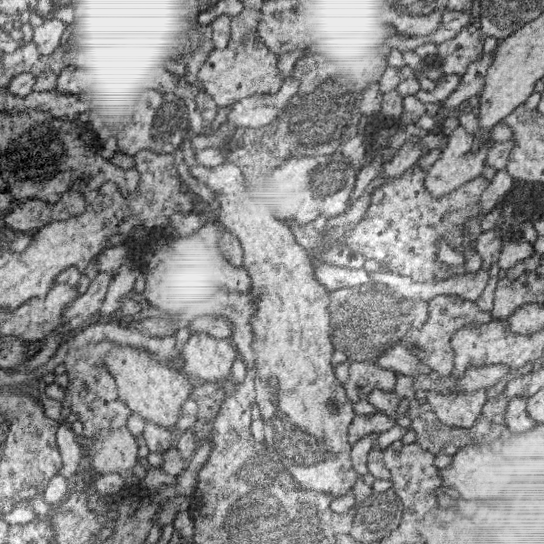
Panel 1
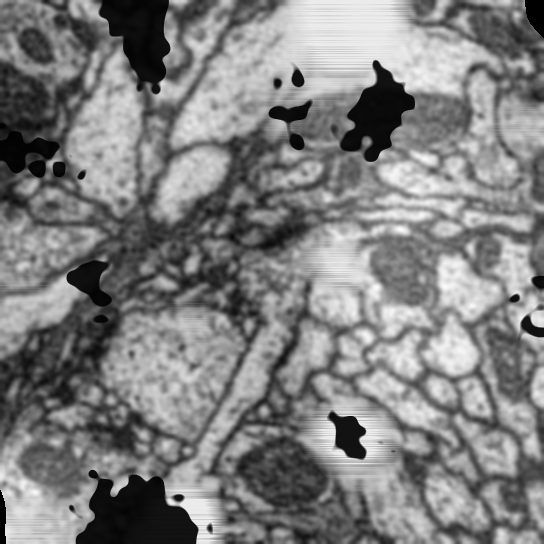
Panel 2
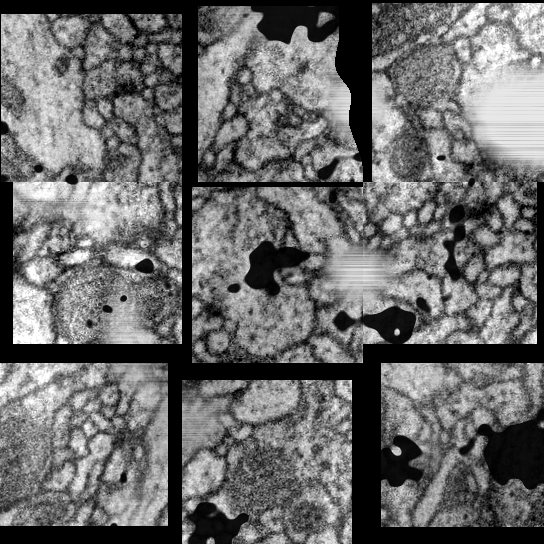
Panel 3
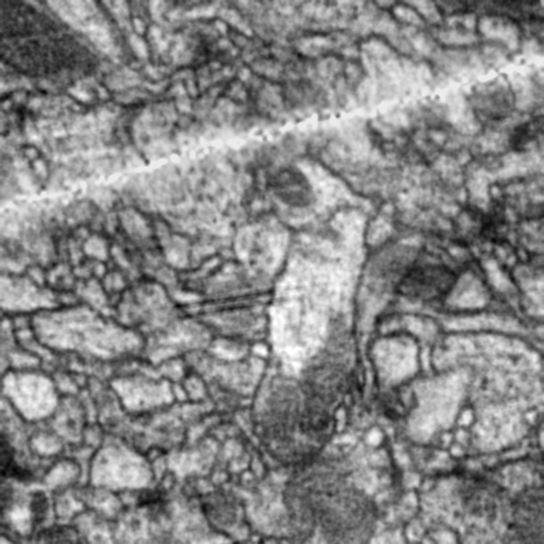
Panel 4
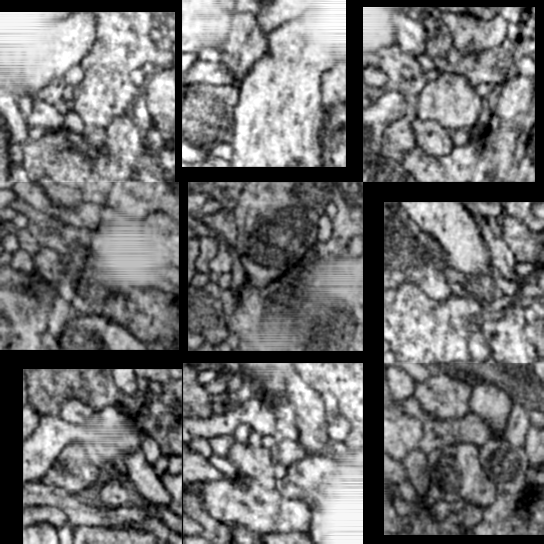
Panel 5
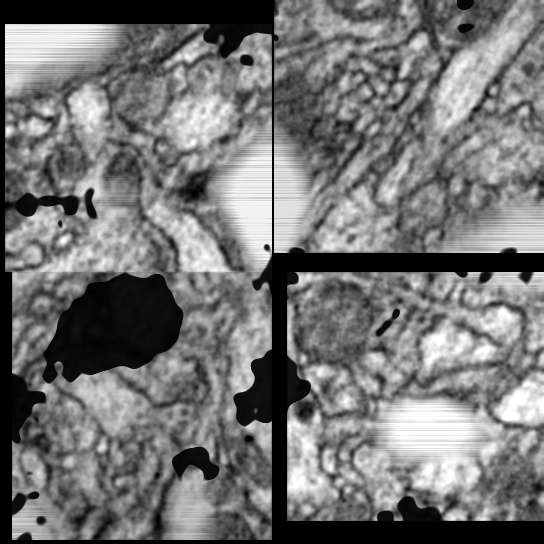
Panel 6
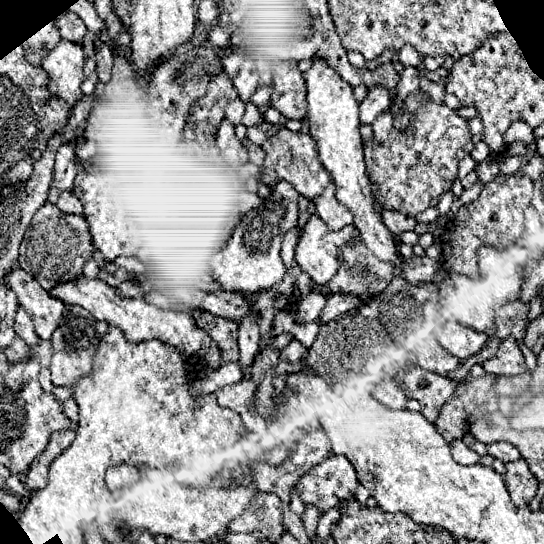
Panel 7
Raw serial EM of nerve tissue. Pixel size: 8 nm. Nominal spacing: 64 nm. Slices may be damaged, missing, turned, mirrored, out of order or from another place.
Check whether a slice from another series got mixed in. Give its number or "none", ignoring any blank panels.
2

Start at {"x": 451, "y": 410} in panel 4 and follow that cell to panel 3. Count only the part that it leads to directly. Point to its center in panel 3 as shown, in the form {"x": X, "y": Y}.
{"x": 420, "y": 376}

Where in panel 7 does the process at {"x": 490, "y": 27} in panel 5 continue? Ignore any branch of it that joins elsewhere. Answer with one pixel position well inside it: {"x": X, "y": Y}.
{"x": 510, "y": 361}

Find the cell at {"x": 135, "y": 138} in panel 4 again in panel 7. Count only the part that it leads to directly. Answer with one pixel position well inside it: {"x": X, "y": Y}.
{"x": 337, "y": 217}

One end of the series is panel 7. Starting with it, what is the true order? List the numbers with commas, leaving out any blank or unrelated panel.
7, 3, 6, 1, 5, 4

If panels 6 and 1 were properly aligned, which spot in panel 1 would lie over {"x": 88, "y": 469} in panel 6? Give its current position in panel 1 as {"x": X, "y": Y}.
{"x": 123, "y": 446}

